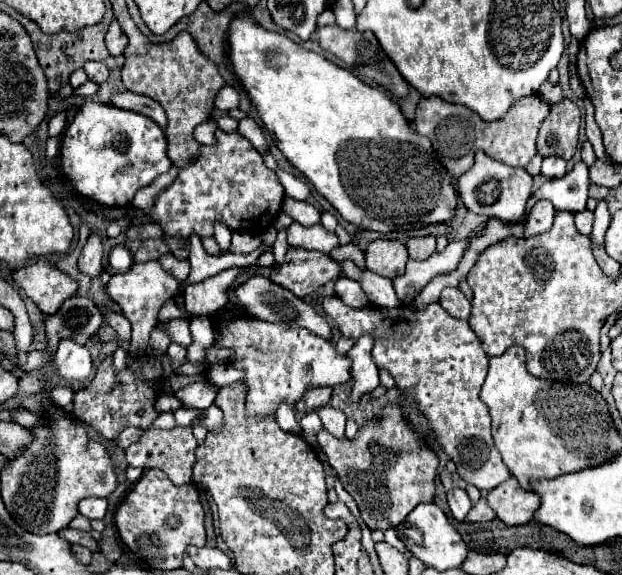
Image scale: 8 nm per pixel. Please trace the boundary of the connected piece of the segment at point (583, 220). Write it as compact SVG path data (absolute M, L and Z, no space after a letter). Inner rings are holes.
M584 209L584 211L580 211L580 213L574 215L574 225L584 235L592 233L592 223L594 223L594 213L588 211L588 209Z

